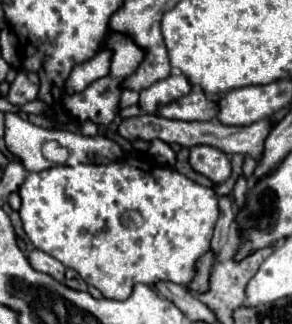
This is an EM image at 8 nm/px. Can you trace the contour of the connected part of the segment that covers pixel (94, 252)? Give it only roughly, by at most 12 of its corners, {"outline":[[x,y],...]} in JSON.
{"outline":[[138,156],[20,186],[34,248],[104,298],[188,286],[218,196]]}

